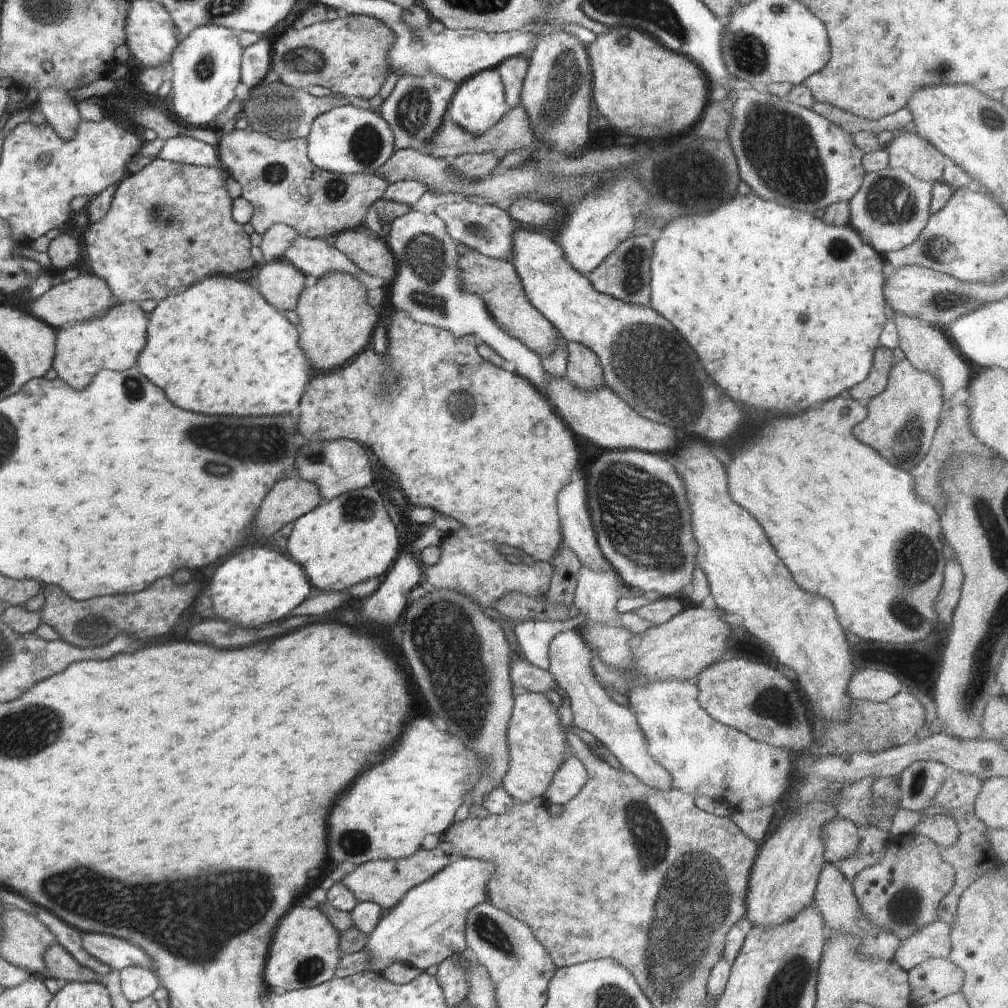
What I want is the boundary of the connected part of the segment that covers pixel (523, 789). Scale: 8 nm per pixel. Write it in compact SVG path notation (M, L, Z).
M527 691L522 695L514 696L507 741L510 758L509 769L501 782L503 789L515 801L521 803L544 796L555 772L570 755L567 736L561 726L559 713L544 693Z

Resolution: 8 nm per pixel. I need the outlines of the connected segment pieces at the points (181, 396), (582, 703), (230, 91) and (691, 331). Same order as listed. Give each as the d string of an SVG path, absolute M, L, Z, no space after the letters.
M216 275L202 279L194 283L184 292L167 296L160 301L160 304L150 313L149 322L149 344L138 357L138 368L146 378L150 379L159 389L164 390L164 394L172 404L177 407L200 412L200 414L228 414L228 416L276 416L276 414L290 414L297 408L301 398L307 389L306 382L309 382L313 375L312 366L309 364L306 353L299 345L300 329L294 326L284 314L277 311L260 294L253 281L234 279L233 277Z
M578 630L561 632L552 639L549 644L548 670L555 678L557 686L568 694L574 728L582 728L595 736L624 769L630 771L639 781L664 793L672 790L671 776L650 756L647 738L634 712L616 703L598 680L593 669L592 652Z
M212 23L197 26L187 37L180 38L168 62L174 114L186 124L213 127L216 116L232 102L235 88L242 84L242 53L238 34Z
M738 192L736 196L728 199L728 202L724 202L722 206L718 206L718 210L712 210L712 214L696 214L696 216L679 216L678 218L673 218L672 220L666 221L664 224L660 224L654 230L655 232L655 241L653 244L653 253L651 256L650 263L650 300L649 306L652 307L658 314L661 314L665 319L668 319L672 322L672 326L686 338L686 342L694 348L694 352L700 356L700 360L702 360L702 364L704 364L704 368L706 368L706 372L710 374L710 378L718 384L718 386L722 386L726 392L728 392L728 396L730 398L734 398L734 400L740 400L742 402L742 406L746 404L746 406L754 406L755 408L762 408L762 410L774 410L774 414L788 414L788 412L800 412L800 410L806 410L806 408L810 408L810 406L814 407L816 404L820 404L820 402L826 402L826 400L830 400L834 398L834 396L838 396L844 390L848 390L850 387L861 383L862 380L869 375L870 367L872 366L872 359L874 356L874 351L879 347L878 337L882 330L884 330L884 324L886 324L886 317L888 316L888 304L885 299L885 294L883 291L883 286L885 283L884 276L882 275L882 265L884 262L884 257L879 255L869 244L864 240L864 238L859 234L859 232L852 226L836 226L833 224L828 224L824 222L822 219L814 217L812 213L800 212L787 206L779 205L777 202L770 202L770 200L762 200L762 198L758 198L756 194L746 194L746 196L742 196Z

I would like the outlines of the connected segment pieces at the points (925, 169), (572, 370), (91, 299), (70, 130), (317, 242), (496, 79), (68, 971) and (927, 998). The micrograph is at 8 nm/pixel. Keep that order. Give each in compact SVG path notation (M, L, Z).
M912 129L902 130L886 145L888 164L894 169L902 167L919 179L940 183L948 164L944 156L930 141Z
M568 341L564 345L567 350L567 369L564 377L568 382L586 390L598 390L602 385L606 385L603 368L595 352L574 341Z
M90 274L78 275L77 278L51 286L41 297L33 301L30 308L36 318L58 329L70 327L77 322L89 321L110 304L112 304L112 292L109 283L95 274Z
M46 89L39 94L38 108L46 117L48 125L66 142L74 138L82 122L76 101L64 89Z
M298 235L293 243L281 254L281 258L294 265L304 276L319 279L328 273L348 273L365 282L370 282L345 254L325 239L313 239Z
M494 68L475 74L462 82L450 101L447 114L461 129L479 135L492 128L509 109L501 76Z
M54 943L43 954L45 977L55 978L60 983L70 981L100 981L102 978L93 970L82 966L71 954L58 943Z
M927 958L907 973L910 1000L914 1007L936 1002L957 993L963 986L964 972L947 958Z

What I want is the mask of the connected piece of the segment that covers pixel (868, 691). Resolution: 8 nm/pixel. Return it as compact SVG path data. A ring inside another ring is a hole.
M859 668L851 678L847 692L854 701L881 703L892 698L901 688L901 682L889 672Z

